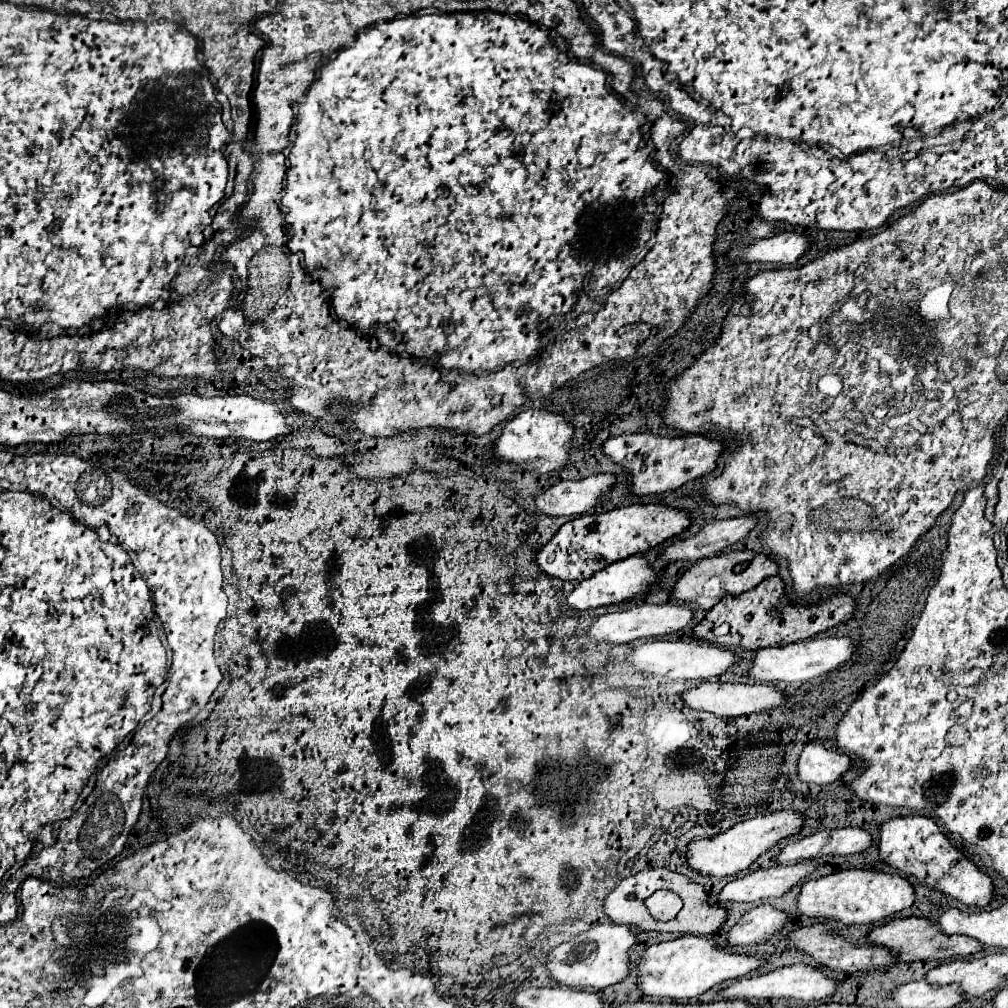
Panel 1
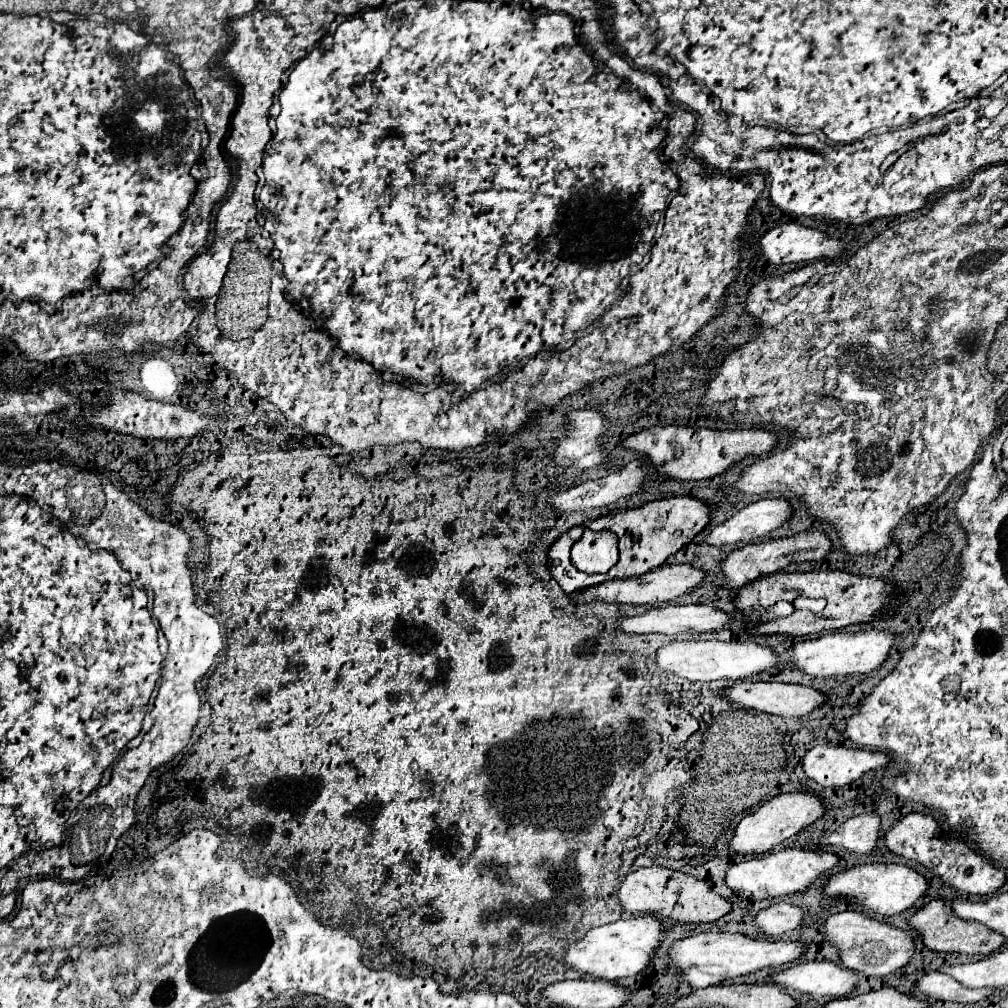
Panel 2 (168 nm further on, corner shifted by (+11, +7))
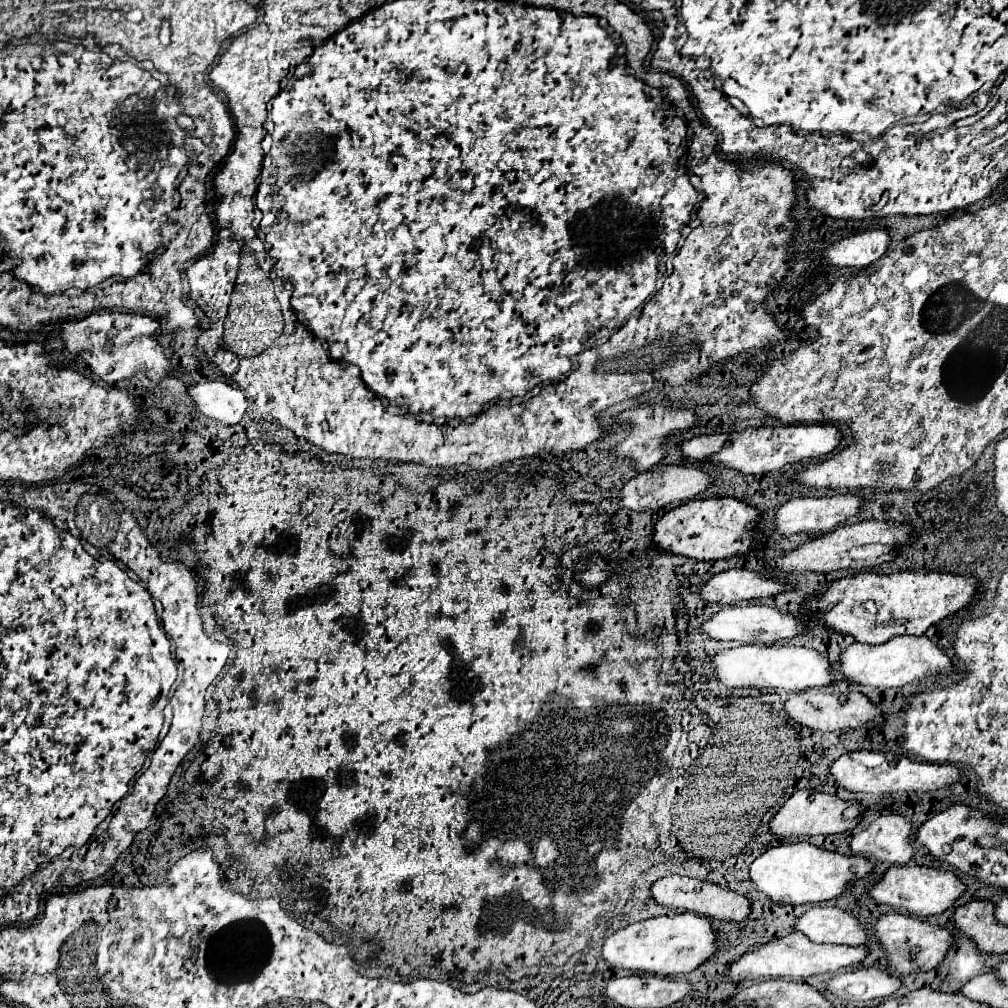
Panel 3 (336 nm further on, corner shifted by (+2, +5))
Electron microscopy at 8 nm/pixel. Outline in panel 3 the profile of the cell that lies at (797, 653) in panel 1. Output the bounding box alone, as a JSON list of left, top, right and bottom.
[838,634,952,688]

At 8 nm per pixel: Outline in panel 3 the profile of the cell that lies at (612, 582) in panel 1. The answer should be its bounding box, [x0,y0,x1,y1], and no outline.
[698,568,788,604]

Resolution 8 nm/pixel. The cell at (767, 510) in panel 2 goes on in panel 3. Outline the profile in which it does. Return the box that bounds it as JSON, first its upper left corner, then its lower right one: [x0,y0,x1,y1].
[774,496,860,536]

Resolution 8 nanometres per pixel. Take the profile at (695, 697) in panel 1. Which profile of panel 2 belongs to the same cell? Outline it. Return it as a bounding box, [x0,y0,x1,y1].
[725,680,827,718]

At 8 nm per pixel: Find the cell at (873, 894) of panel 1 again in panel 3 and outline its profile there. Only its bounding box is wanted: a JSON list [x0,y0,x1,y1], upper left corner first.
[868,866,964,918]

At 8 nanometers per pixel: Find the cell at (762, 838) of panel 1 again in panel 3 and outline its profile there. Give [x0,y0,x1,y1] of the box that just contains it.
[768,790,860,838]

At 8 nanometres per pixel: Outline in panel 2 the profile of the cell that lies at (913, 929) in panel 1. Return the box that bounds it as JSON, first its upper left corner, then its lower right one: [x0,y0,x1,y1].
[909,900,1005,954]

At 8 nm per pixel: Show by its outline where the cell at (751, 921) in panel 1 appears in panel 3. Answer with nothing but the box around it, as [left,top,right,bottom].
[796,906,866,946]

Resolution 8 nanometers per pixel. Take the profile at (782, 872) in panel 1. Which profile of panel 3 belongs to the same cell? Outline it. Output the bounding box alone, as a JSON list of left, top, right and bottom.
[750,842,872,906]

